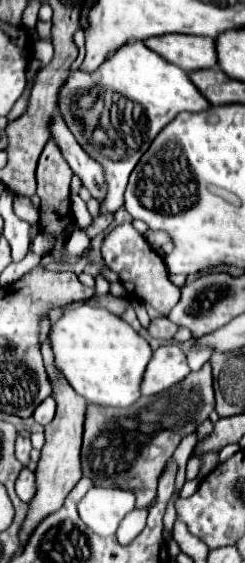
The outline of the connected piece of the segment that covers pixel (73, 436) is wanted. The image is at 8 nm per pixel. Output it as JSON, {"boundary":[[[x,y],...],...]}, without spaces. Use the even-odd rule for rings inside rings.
{"boundary":[[[58,375],[58,379],[52,381],[52,389],[54,389],[54,401],[56,401],[56,417],[52,419],[52,423],[46,425],[46,431],[44,431],[46,433],[46,445],[42,447],[42,457],[40,457],[38,469],[36,469],[38,491],[36,491],[34,499],[30,501],[30,511],[28,511],[28,517],[26,517],[22,533],[20,533],[22,545],[28,541],[32,529],[46,515],[60,509],[60,505],[64,503],[68,491],[82,477],[82,471],[80,471],[80,445],[82,445],[82,427],[84,427],[84,415],[86,415],[88,401],[84,397],[76,395],[76,391],[72,391],[72,387],[68,385],[68,381],[64,381],[62,375]]]}

